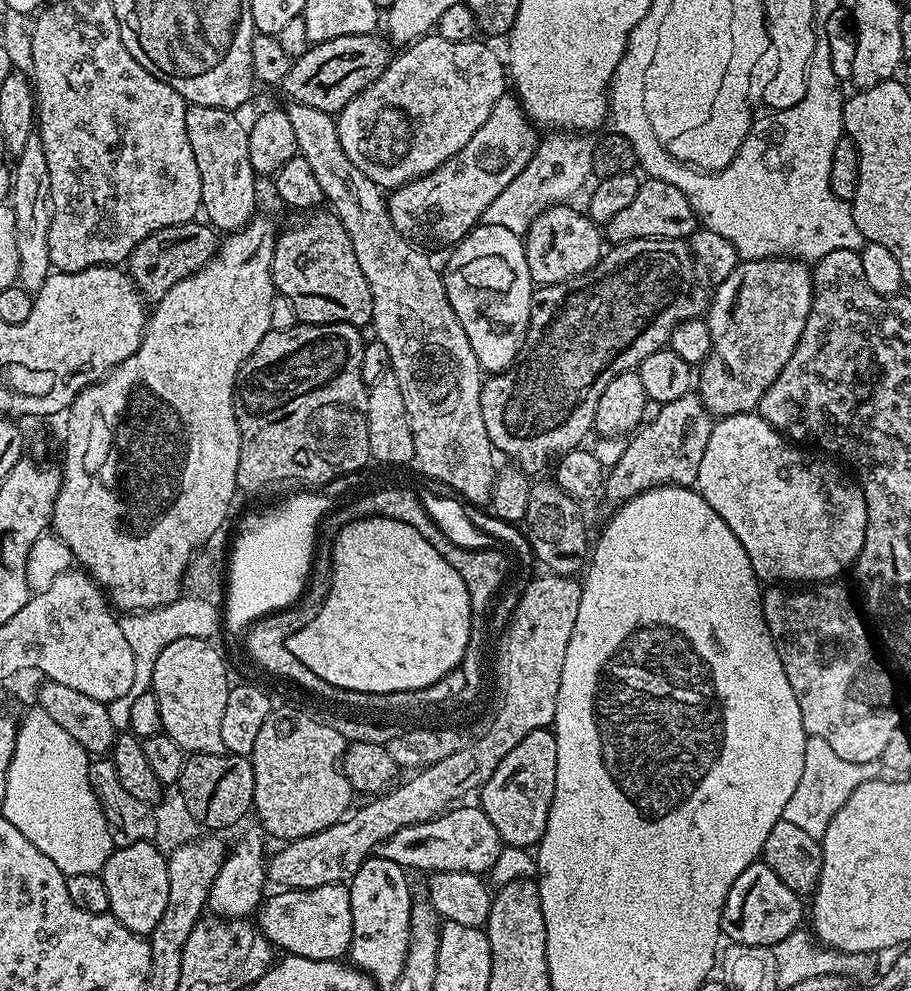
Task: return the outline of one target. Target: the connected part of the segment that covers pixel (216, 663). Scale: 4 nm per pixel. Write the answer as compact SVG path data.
M190 637L175 639L154 665L150 691L158 700L163 735L174 738L185 753L225 754L222 742L222 713L226 710L228 664L211 639Z

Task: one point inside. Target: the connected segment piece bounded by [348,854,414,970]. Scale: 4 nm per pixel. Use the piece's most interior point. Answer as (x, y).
(380, 888)

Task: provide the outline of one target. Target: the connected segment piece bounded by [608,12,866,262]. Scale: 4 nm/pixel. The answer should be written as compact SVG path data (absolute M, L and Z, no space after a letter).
M648 12L628 39L626 50L622 54L622 62L618 62L618 70L614 70L612 82L608 89L608 114L614 132L624 135L630 140L639 167L648 171L647 175L654 180L670 182L670 186L678 186L682 194L690 202L696 212L696 219L703 227L714 230L714 234L722 234L730 246L734 246L737 257L745 260L770 260L773 256L799 258L805 262L821 260L834 250L854 250L860 252L866 241L858 226L854 226L854 214L849 201L839 200L830 190L830 162L834 158L834 146L844 136L844 102L842 82L838 74L834 74L834 66L830 66L830 41L822 34L817 35L813 58L808 68L808 85L806 94L796 106L782 109L775 113L776 120L753 119L752 129L746 134L738 154L720 172L697 170L691 164L681 164L674 159L658 142L654 130L650 126L650 118L646 118L644 108L648 101L648 68L652 68L652 60L656 60L656 48L660 48L660 12Z

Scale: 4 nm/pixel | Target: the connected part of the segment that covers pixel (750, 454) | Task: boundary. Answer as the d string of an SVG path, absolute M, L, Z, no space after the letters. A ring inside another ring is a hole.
M755 411L739 412L733 416L717 419L713 423L709 442L706 443L706 452L702 457L702 462L699 463L695 487L698 489L700 497L720 515L722 522L726 522L726 526L730 526L730 530L734 530L734 538L738 538L738 542L742 542L742 550L746 550L746 554L754 566L754 574L757 580L761 582L767 582L767 580L772 580L768 582L784 582L780 580L828 582L833 578L843 577L845 575L843 572L847 568L849 571L855 565L857 558L860 557L864 549L866 526L868 525L868 507L866 506L864 489L835 459L824 454L813 454L811 451L797 446L787 436L782 435L778 429L772 428L770 422L766 422Z

